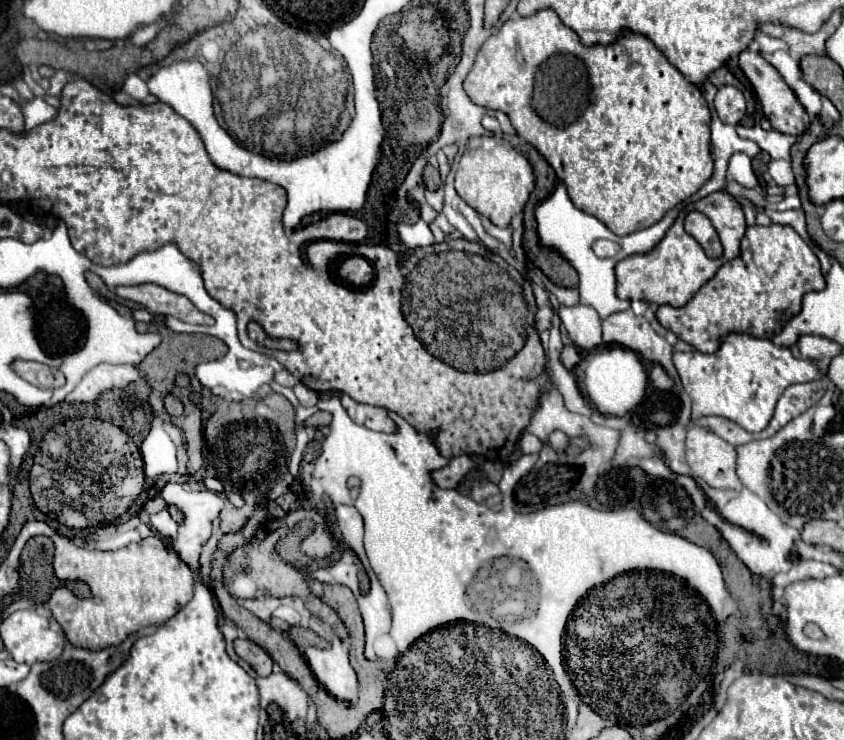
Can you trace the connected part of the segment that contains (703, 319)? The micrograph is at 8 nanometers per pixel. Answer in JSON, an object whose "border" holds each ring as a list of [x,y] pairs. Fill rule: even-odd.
{"border":[[[753,225],[747,227],[747,233],[741,241],[741,255],[723,263],[713,279],[709,279],[693,299],[683,307],[661,305],[657,309],[657,321],[667,329],[673,331],[681,341],[693,345],[701,353],[715,353],[723,343],[727,333],[747,333],[751,337],[773,339],[783,325],[801,311],[801,299],[809,291],[819,291],[825,285],[825,277],[821,273],[819,259],[815,257],[813,249],[791,229],[789,225]]]}

